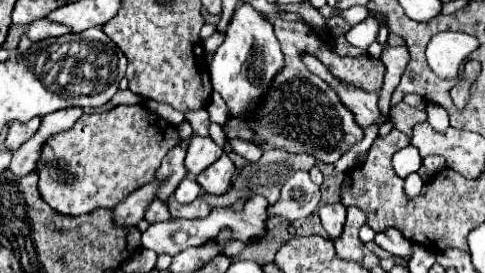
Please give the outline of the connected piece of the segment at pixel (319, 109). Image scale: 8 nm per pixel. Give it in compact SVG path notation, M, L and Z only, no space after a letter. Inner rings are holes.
M282 17L274 19L274 32L276 37L282 37L284 53L286 53L286 65L284 69L272 79L270 91L264 93L258 107L250 111L246 117L230 117L226 123L226 135L228 139L244 139L254 145L258 145L262 151L270 149L284 149L288 153L308 153L314 155L322 163L336 163L352 145L360 143L364 139L362 127L352 119L352 111L340 103L340 97L336 97L336 91L328 87L318 75L312 75L308 69L304 69L304 61L300 59L300 51L308 51L310 55L316 55L330 71L340 79L342 83L354 83L354 87L360 87L364 91L380 93L386 67L382 59L374 59L370 55L358 55L358 57L340 57L334 53L332 47L332 35L330 31L324 35L316 35L312 27L308 27L304 21L286 21Z

